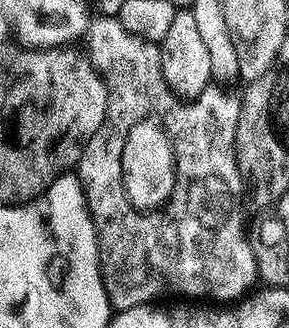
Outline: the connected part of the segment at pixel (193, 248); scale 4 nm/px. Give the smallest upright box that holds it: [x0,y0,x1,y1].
[76,16,259,311]

